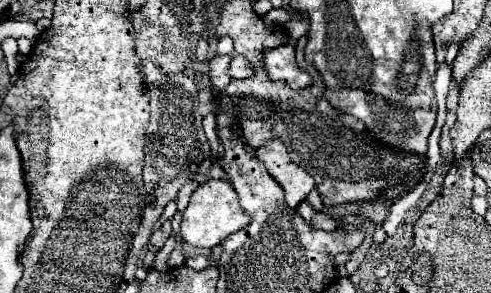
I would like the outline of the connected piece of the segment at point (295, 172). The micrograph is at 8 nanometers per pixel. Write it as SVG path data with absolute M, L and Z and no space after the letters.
M269 139L267 145L261 145L255 153L265 163L267 171L285 189L285 199L289 207L297 207L299 201L303 201L315 187L313 177L303 167L291 161L281 139Z

